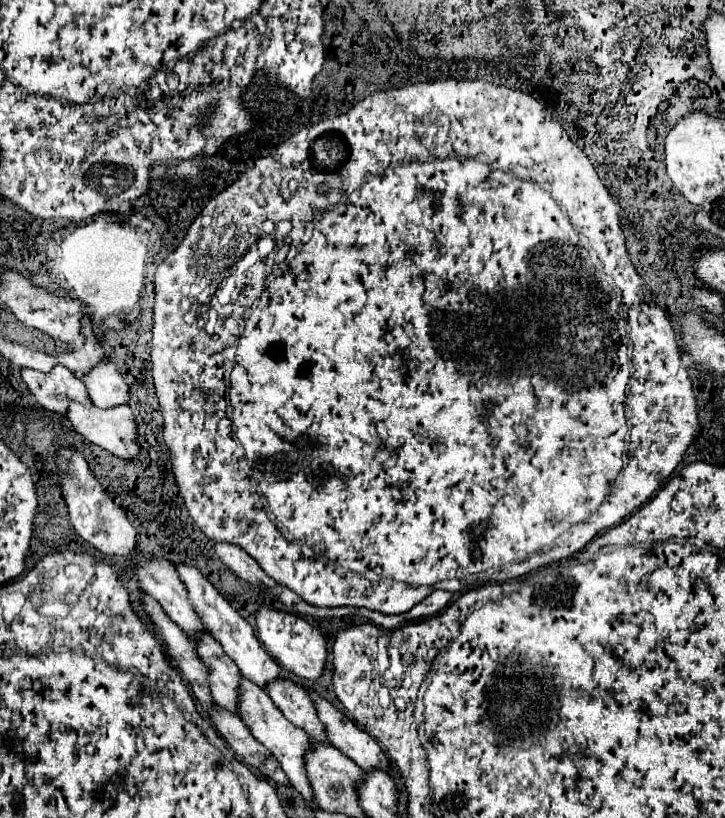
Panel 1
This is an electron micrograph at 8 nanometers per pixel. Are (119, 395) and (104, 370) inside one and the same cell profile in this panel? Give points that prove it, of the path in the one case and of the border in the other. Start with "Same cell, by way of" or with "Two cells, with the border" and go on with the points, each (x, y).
Same cell, by way of (108, 387)

